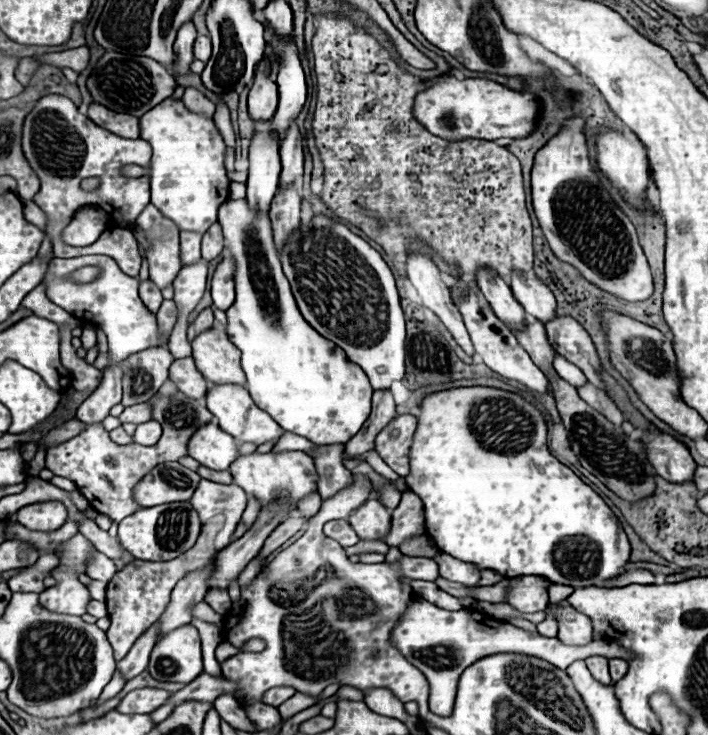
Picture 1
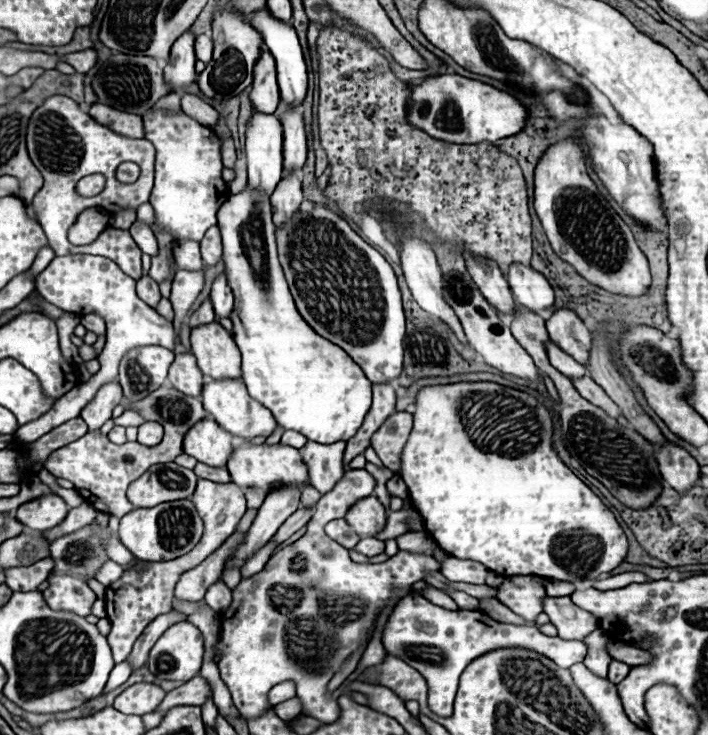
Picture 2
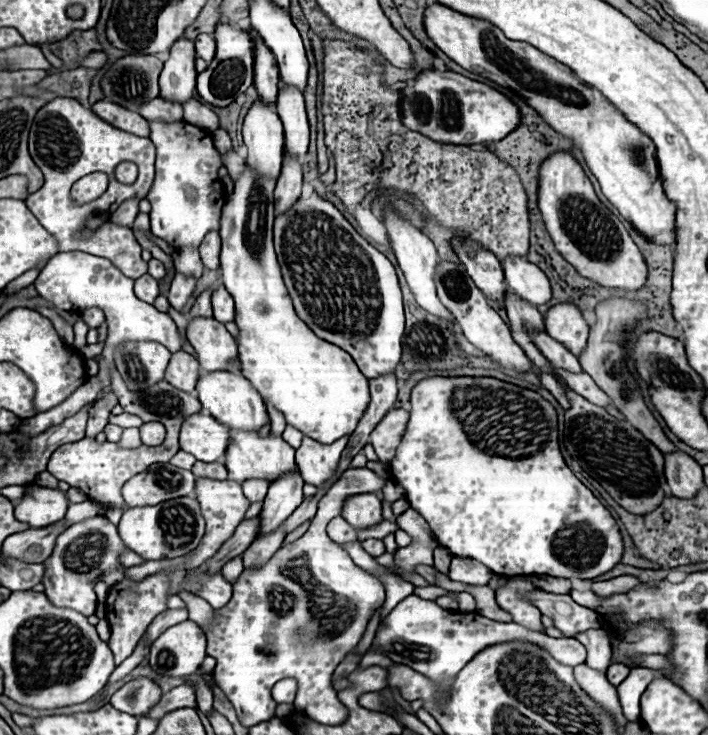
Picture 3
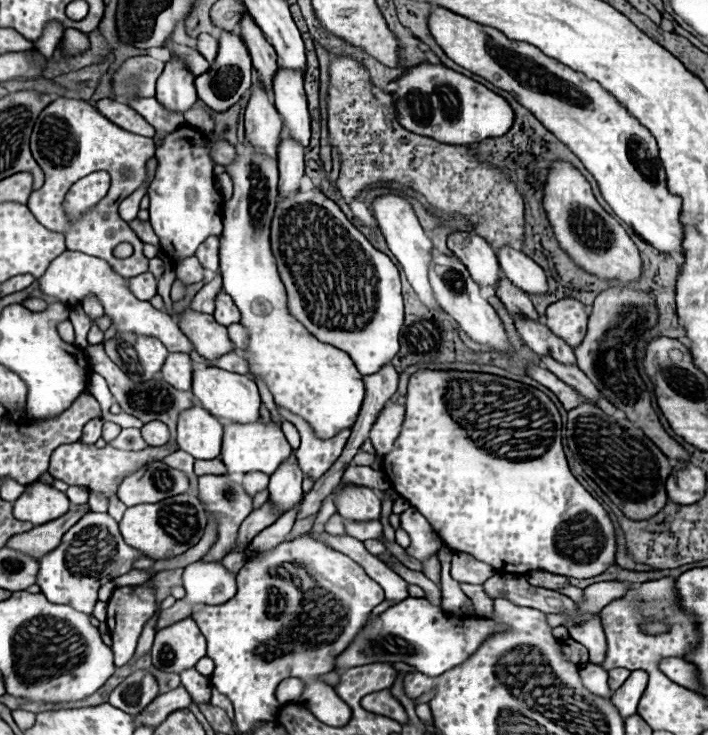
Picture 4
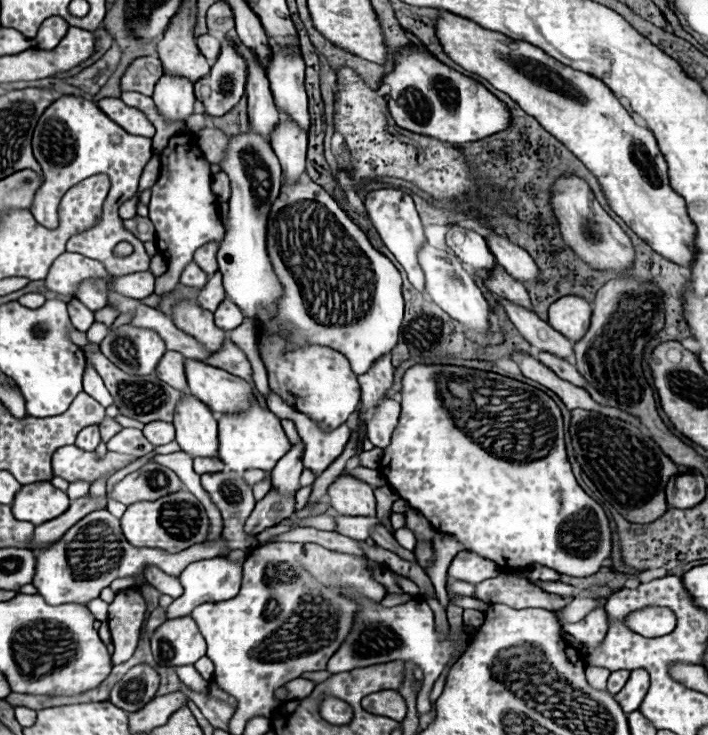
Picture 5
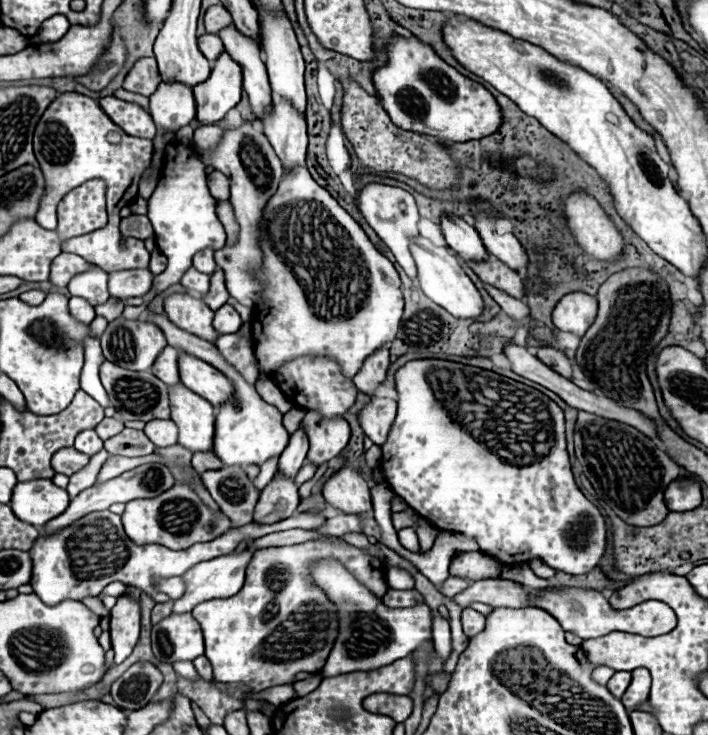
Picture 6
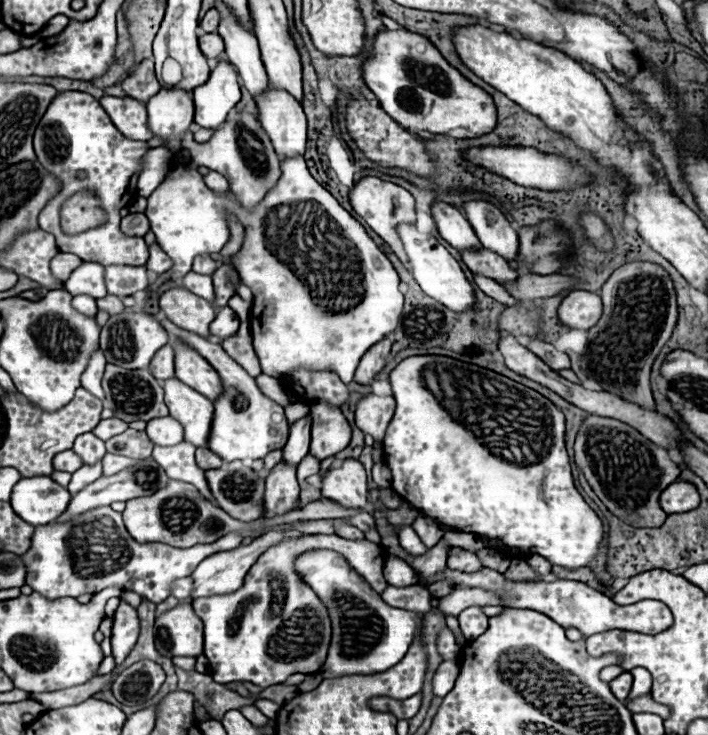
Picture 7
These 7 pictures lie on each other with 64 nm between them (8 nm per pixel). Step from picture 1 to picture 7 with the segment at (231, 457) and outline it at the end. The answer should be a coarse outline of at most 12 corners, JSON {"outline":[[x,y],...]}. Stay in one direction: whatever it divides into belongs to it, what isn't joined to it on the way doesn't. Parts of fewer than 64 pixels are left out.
{"outline":[[176,378],[164,380],[170,416],[184,440],[204,448],[212,402]]}

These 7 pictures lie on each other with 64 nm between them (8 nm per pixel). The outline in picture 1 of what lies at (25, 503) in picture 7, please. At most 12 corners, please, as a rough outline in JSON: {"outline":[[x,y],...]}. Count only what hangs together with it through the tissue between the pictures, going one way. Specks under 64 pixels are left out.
{"outline":[[58,500],[36,502],[16,512],[28,530],[50,532],[66,522]]}

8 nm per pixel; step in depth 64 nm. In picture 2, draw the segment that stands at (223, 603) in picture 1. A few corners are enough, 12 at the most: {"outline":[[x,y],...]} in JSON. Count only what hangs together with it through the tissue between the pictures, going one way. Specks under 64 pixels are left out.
{"outline":[[222,580],[206,592],[212,610],[222,612],[232,602],[232,590]]}

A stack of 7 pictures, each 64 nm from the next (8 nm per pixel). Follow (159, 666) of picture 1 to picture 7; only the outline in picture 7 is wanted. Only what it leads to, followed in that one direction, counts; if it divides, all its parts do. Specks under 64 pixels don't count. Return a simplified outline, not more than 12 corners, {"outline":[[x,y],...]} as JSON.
{"outline":[[182,602],[156,618],[164,656],[200,656],[204,622]]}

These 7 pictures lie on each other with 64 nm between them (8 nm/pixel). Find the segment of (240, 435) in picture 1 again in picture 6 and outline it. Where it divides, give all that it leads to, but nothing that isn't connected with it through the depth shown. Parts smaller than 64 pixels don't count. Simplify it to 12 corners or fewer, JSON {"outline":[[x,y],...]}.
{"outline":[[180,352],[186,388],[218,406],[232,396],[230,380],[214,366]]}

